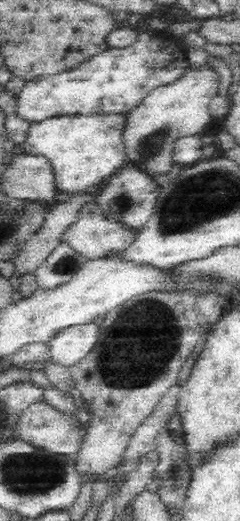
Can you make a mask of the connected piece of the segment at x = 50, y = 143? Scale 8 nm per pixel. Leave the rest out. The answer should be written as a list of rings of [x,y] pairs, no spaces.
[[[104,114],[101,116],[60,116],[43,121],[32,121],[25,140],[20,144],[25,153],[45,156],[53,166],[56,185],[61,197],[84,195],[99,190],[113,175],[119,174],[126,167],[126,155],[121,143],[121,126],[124,114]]]

